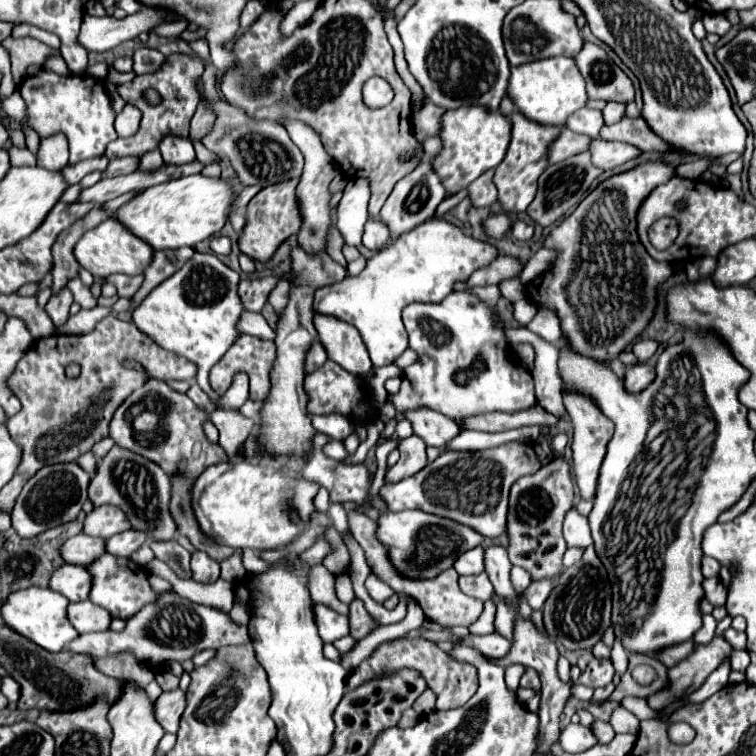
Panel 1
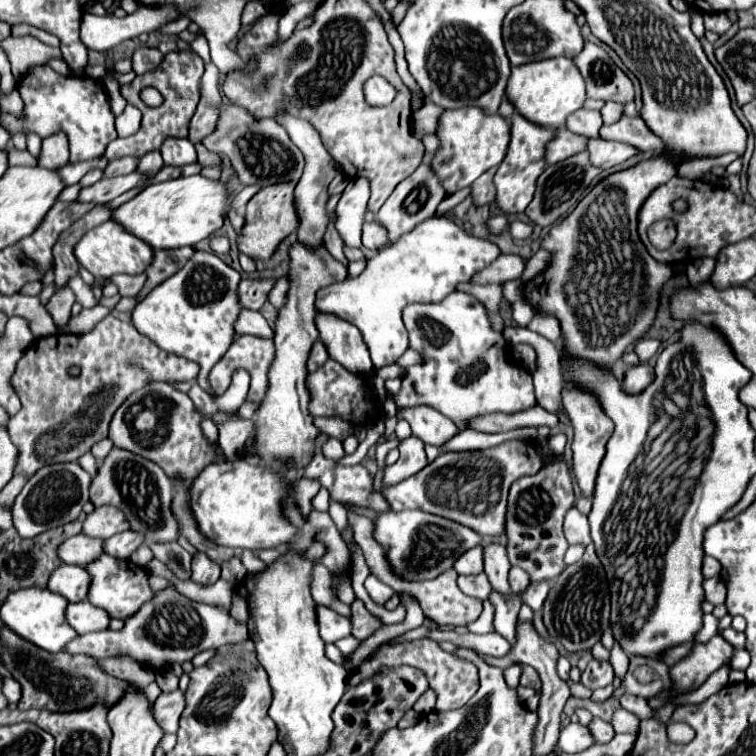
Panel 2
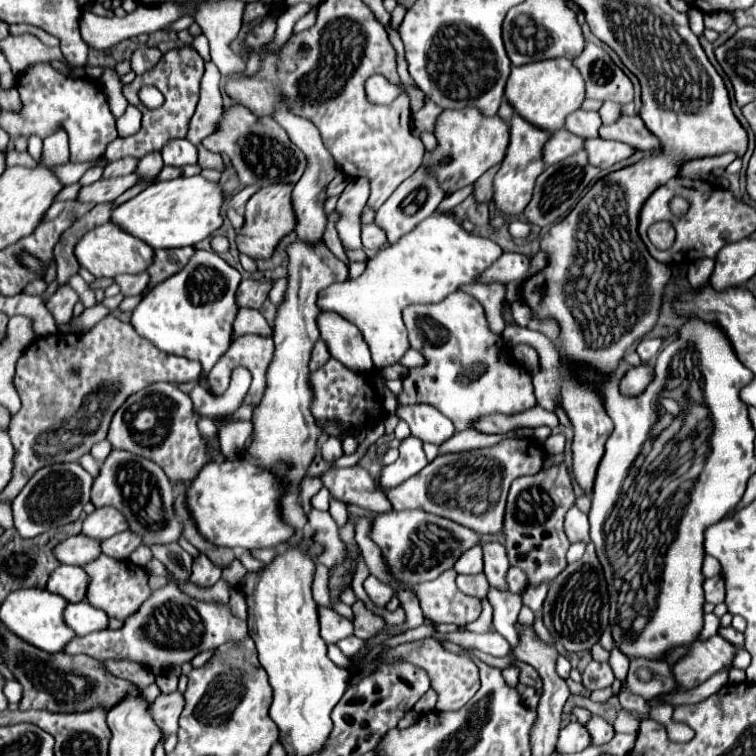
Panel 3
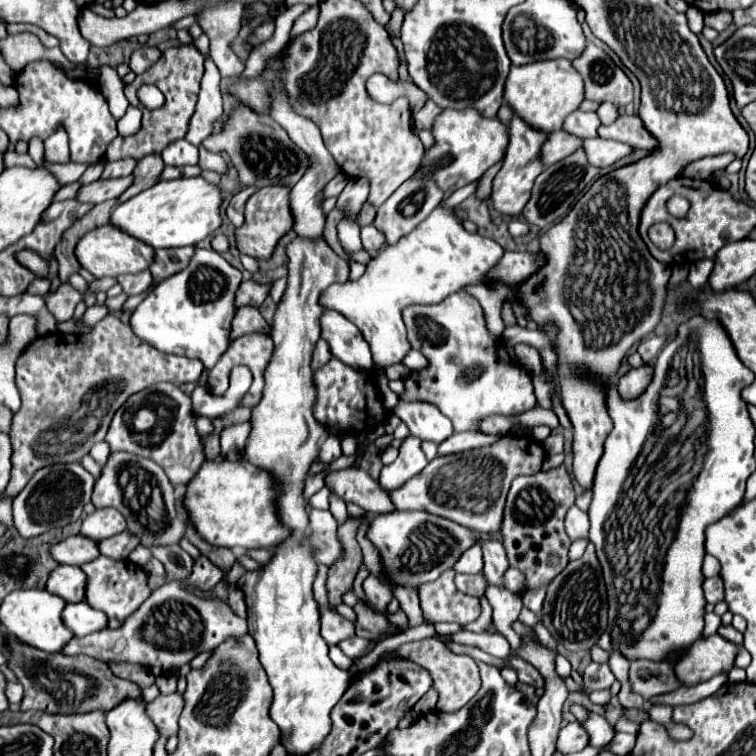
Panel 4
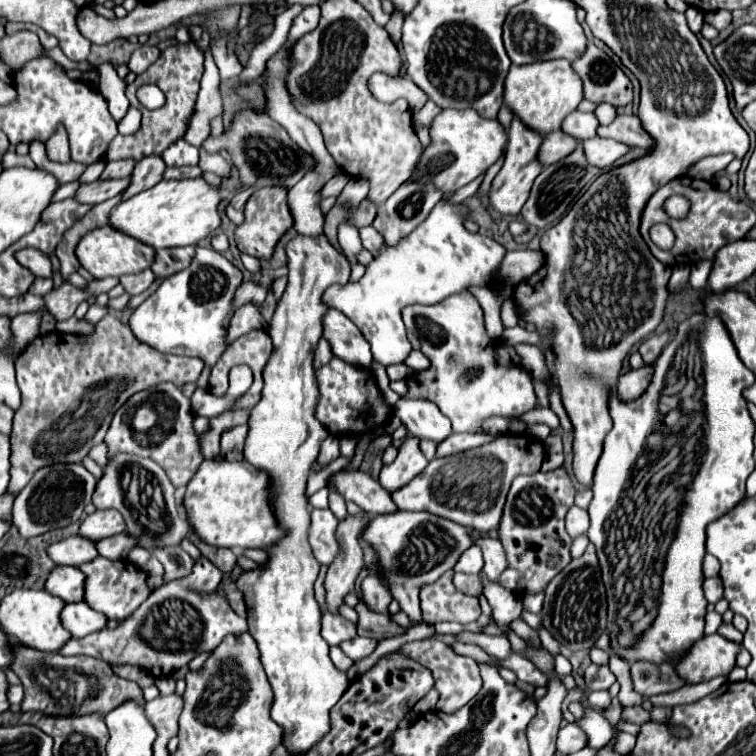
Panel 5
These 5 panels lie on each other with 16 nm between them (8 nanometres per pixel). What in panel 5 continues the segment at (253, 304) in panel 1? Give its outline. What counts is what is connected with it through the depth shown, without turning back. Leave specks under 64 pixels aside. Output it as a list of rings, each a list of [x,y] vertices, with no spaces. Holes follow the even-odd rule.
[[[242,282],[240,288],[236,290],[236,296],[234,296],[234,304],[236,308],[240,308],[242,304],[254,304],[254,306],[260,306],[266,298],[270,288],[266,286],[260,286],[256,282]]]

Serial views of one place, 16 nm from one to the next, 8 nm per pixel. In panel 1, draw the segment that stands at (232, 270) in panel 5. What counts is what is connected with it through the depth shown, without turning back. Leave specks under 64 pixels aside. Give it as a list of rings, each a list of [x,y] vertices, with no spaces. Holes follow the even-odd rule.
[[[196,252],[192,260],[184,264],[184,268],[156,286],[144,298],[140,308],[132,312],[134,324],[140,328],[140,332],[152,336],[152,340],[156,340],[156,344],[160,344],[164,350],[176,352],[198,366],[196,382],[214,404],[218,404],[220,394],[210,388],[208,372],[240,336],[236,324],[244,312],[244,306],[236,284],[238,274],[234,270],[224,266],[214,254]]]

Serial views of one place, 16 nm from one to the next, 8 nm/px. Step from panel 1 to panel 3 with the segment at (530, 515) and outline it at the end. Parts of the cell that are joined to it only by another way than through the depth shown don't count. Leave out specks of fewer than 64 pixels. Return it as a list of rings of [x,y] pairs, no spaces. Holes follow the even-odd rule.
[[[556,464],[540,470],[532,476],[520,476],[508,494],[504,536],[506,552],[512,566],[522,568],[528,574],[530,584],[550,582],[566,568],[568,538],[564,536],[564,516],[574,504],[572,478],[566,464]]]

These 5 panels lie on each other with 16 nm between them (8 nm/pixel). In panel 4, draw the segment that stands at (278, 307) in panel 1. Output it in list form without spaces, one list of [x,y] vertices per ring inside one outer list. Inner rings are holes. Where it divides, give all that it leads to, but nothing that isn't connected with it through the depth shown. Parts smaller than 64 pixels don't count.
[[[287,277],[279,278],[272,283],[270,295],[276,305],[278,305],[279,302],[281,301],[282,296],[286,290],[286,287],[287,287]]]

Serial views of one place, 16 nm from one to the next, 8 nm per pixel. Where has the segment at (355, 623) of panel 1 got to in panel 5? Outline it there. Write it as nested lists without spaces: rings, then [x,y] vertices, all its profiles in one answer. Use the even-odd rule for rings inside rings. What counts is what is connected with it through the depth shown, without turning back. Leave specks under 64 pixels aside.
[[[362,600],[356,604],[354,610],[358,612],[358,622],[356,622],[358,636],[384,640],[384,638],[390,638],[390,636],[400,636],[404,632],[404,628],[394,624],[388,616],[372,612]]]

